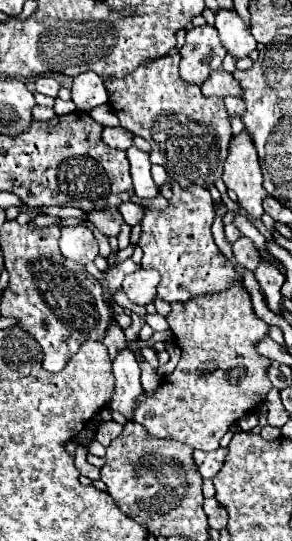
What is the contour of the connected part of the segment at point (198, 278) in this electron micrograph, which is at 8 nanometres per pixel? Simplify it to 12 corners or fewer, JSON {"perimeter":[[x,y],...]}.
{"perimeter":[[170,179],[166,209],[146,209],[142,267],[158,297],[222,293],[242,273],[212,237],[214,201]]}

